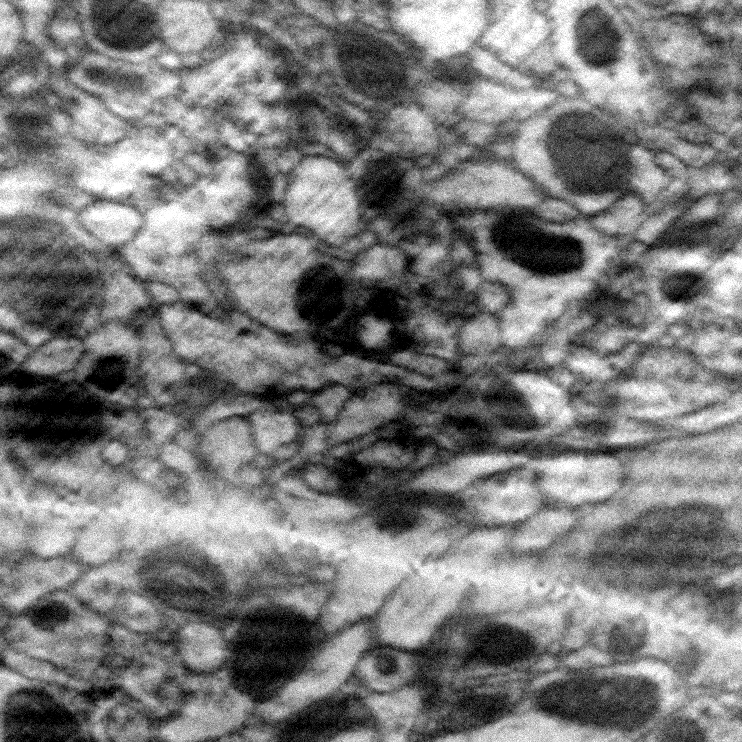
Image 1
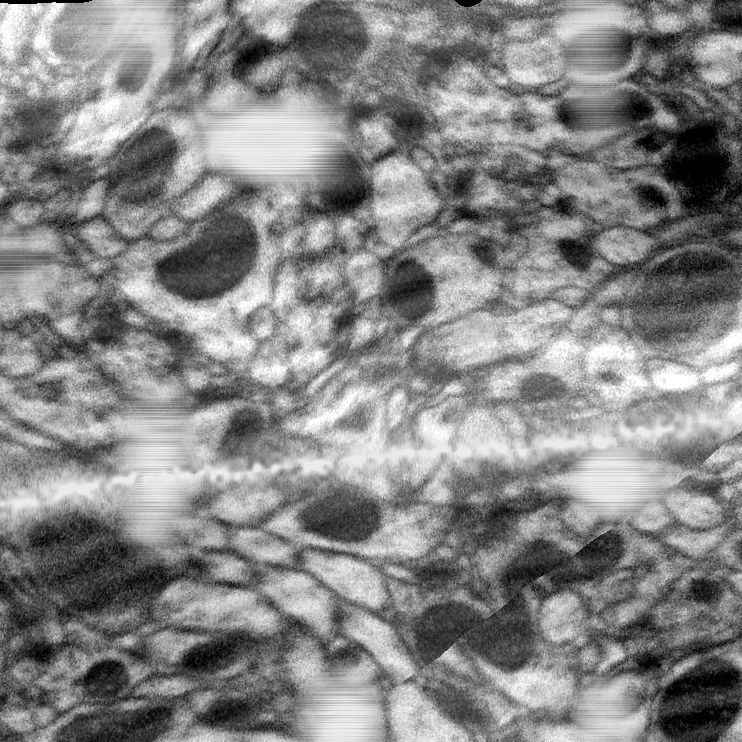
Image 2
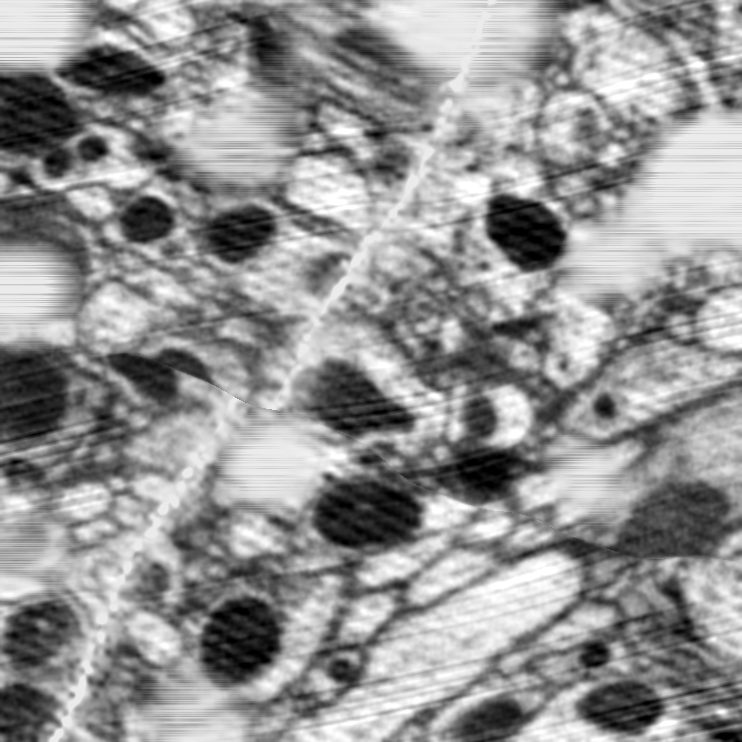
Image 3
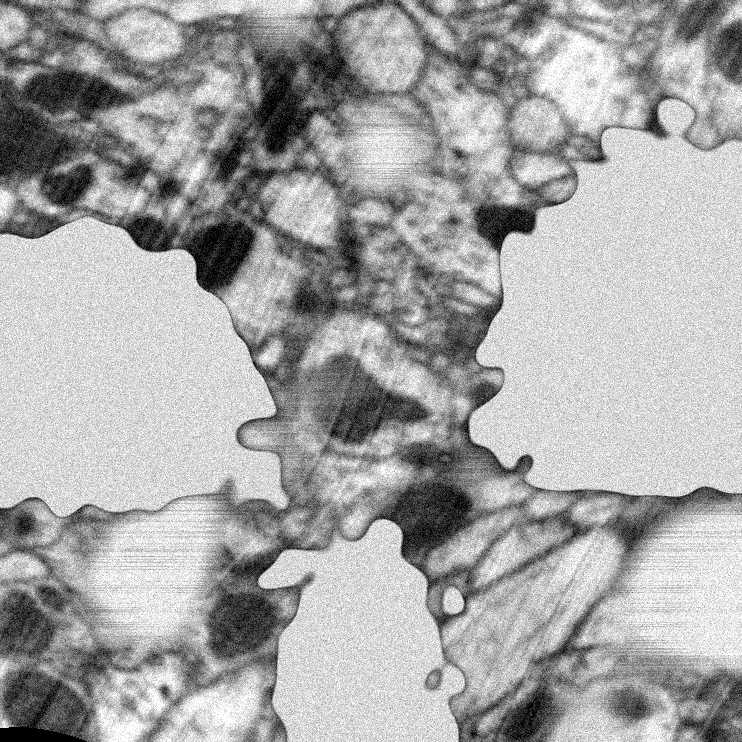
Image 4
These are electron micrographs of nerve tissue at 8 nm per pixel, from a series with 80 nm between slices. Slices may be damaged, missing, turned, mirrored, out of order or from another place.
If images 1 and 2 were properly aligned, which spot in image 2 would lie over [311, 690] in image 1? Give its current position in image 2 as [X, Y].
[457, 671]

